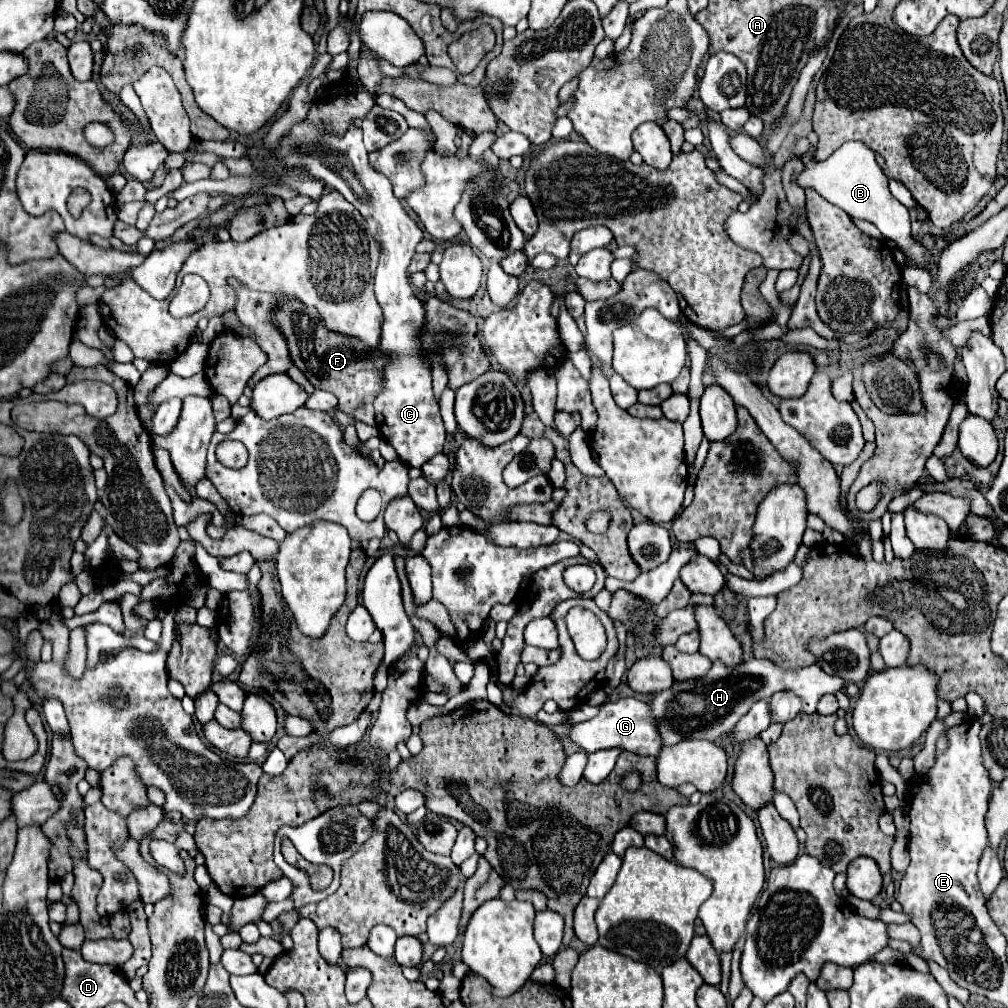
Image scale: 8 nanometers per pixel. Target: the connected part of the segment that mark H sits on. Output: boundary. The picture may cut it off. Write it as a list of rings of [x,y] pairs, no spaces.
[[[751,659],[743,661],[737,671],[727,671],[723,663],[713,663],[711,671],[701,679],[673,683],[671,689],[653,695],[651,707],[659,723],[663,745],[675,745],[683,739],[715,741],[719,735],[731,731],[745,711],[749,711],[749,707],[761,697],[771,697],[773,693],[789,689],[803,703],[799,715],[811,715],[825,693],[837,693],[843,685],[845,681],[841,677],[827,675],[817,663],[803,669],[783,669],[769,659]]]

